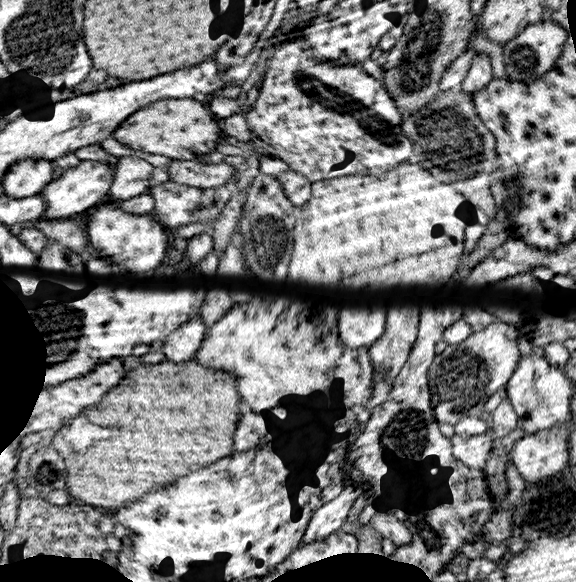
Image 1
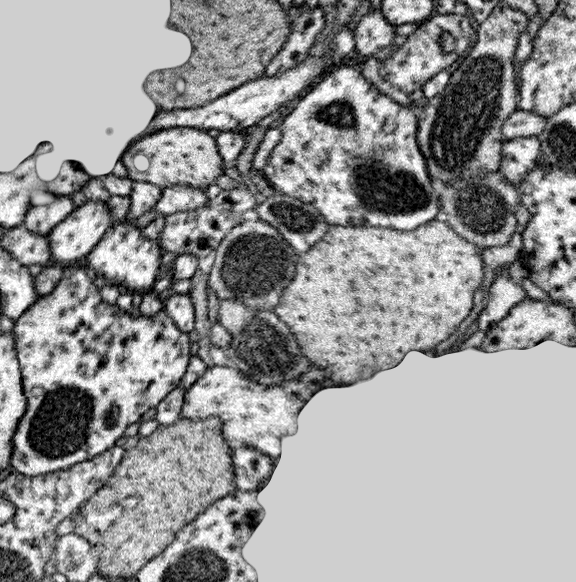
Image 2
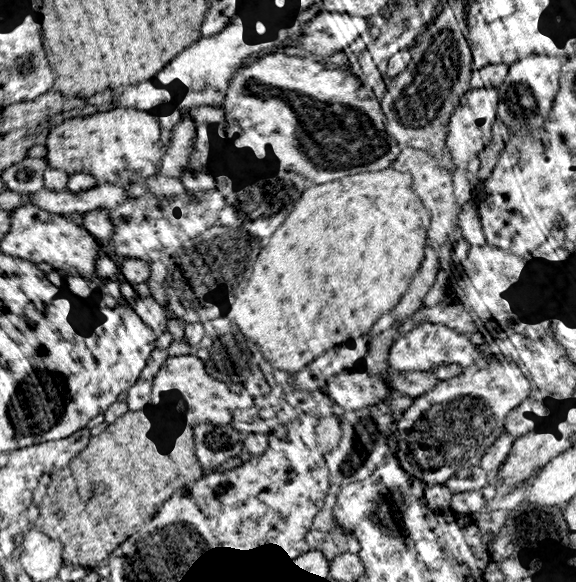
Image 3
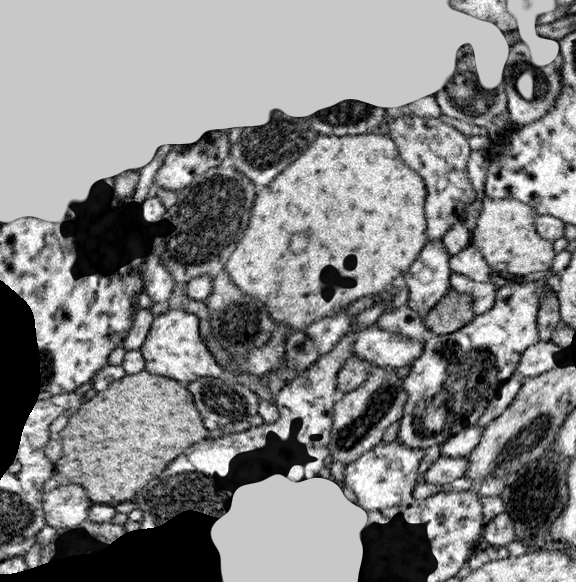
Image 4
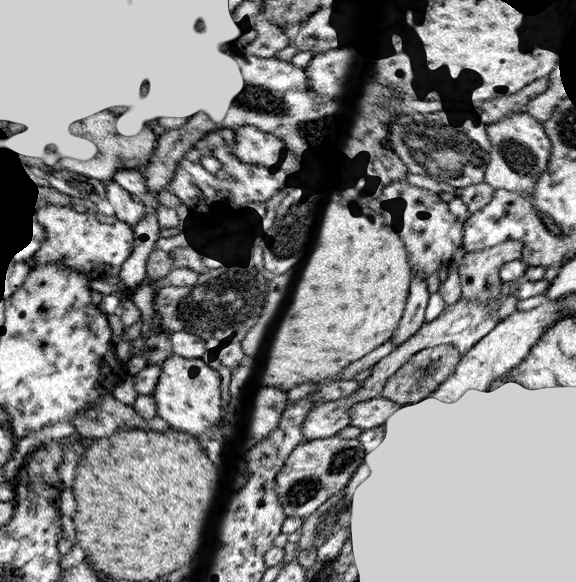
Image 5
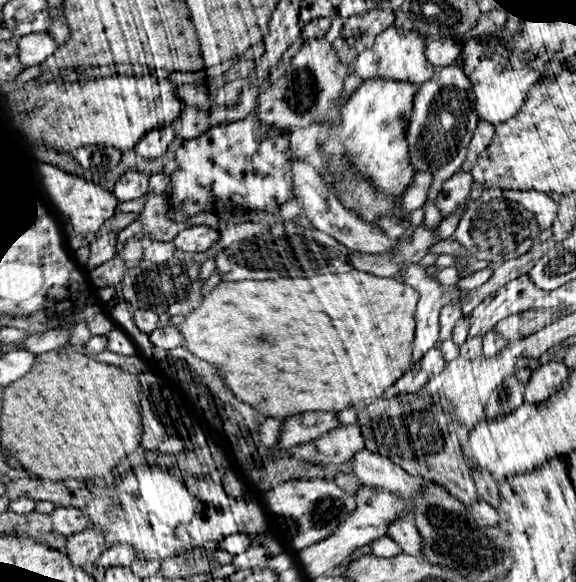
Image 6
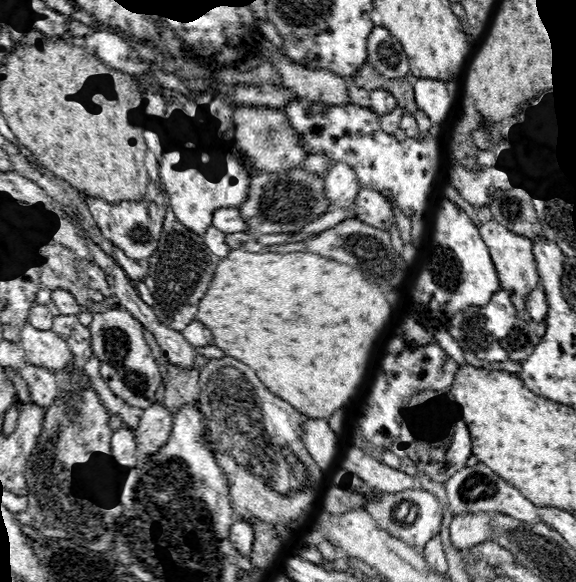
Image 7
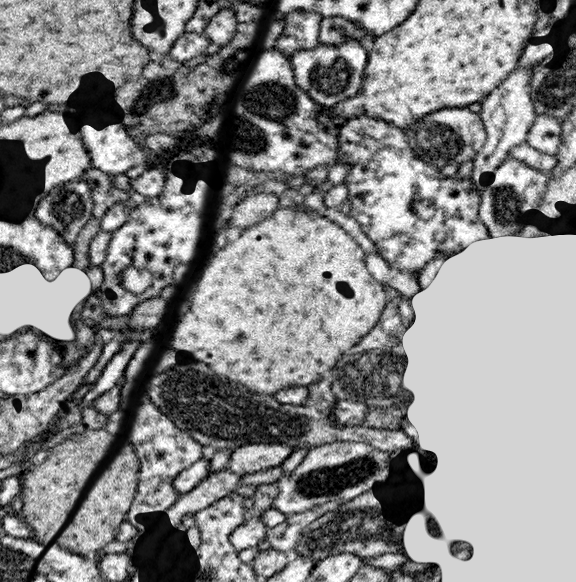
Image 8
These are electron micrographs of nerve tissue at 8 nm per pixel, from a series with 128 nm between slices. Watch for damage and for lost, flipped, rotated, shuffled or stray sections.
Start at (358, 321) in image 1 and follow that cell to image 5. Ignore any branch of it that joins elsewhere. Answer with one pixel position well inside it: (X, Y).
(373, 414)

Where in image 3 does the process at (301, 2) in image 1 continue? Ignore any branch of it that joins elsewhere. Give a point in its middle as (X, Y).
(329, 35)

